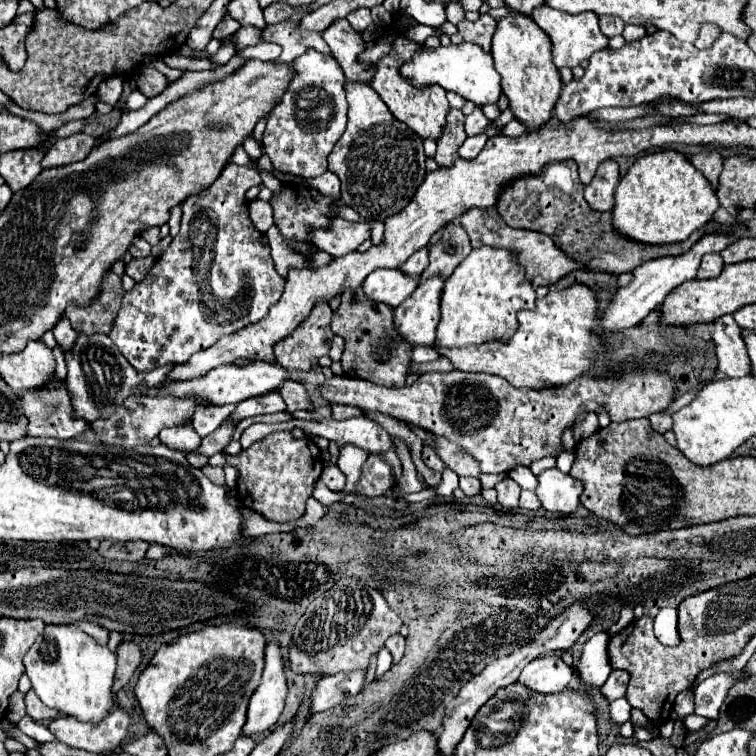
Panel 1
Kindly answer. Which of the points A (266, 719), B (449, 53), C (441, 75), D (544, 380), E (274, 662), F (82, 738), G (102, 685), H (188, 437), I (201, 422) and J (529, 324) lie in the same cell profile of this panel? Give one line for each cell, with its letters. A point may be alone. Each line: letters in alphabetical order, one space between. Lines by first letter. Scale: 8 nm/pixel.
A E
B C
D J
F
G
H
I

